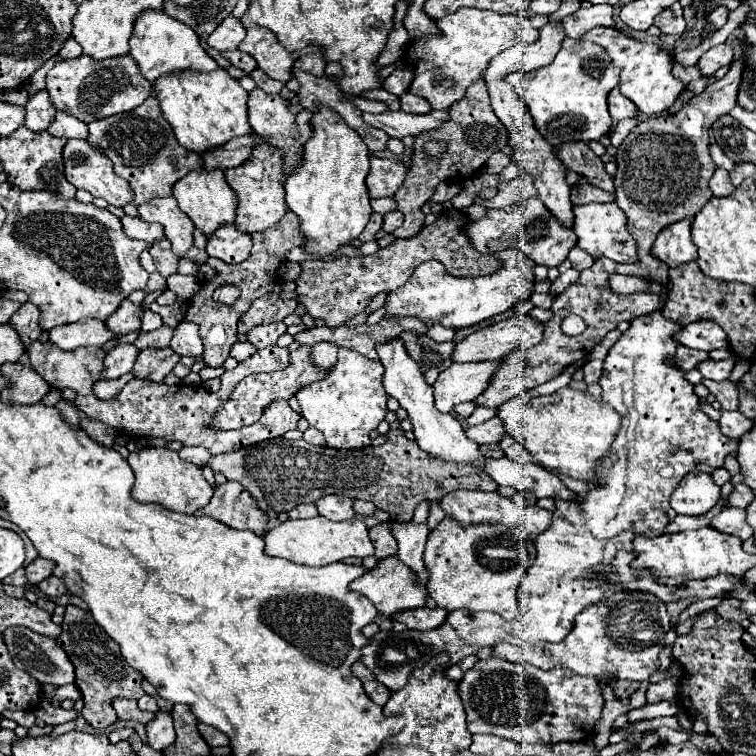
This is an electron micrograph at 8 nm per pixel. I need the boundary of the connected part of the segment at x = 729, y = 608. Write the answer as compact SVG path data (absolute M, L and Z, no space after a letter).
M737 599L721 601L721 603L717 605L717 613L725 615L725 619L733 619L733 621L741 621L741 619L747 617L747 615L739 609L739 601L737 601Z

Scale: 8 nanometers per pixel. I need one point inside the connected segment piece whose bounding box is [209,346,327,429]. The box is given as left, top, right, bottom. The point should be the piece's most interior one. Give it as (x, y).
(254, 393)

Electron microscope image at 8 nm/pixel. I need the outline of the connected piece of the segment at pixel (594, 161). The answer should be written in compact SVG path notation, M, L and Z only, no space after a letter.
M565 143L559 151L559 159L565 163L567 169L587 177L591 185L601 187L603 191L613 193L613 177L605 171L603 161L589 149L585 143Z

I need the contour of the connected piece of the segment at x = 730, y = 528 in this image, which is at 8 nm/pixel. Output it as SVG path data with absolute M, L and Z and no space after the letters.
M725 507L719 515L713 517L711 521L711 527L715 527L717 531L721 533L727 533L727 535L737 535L741 541L747 541L753 531L751 527L747 525L745 521L745 509L737 509L737 507Z

